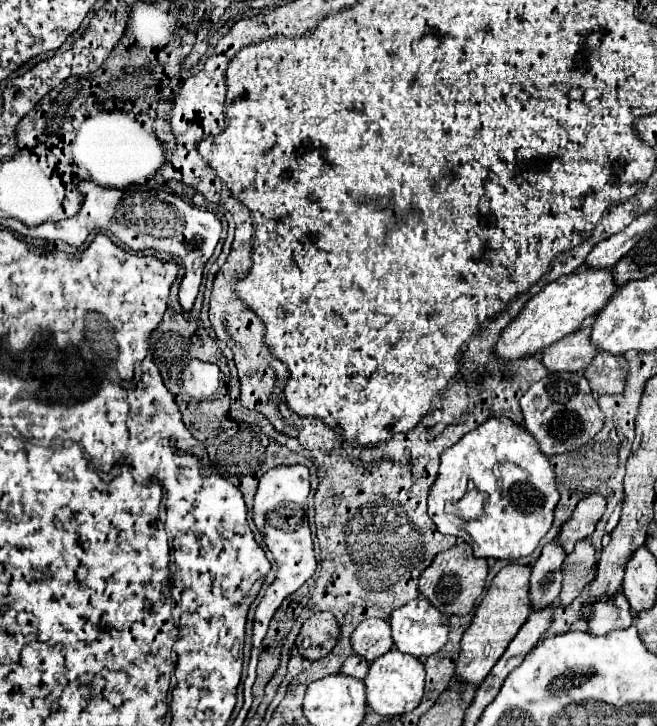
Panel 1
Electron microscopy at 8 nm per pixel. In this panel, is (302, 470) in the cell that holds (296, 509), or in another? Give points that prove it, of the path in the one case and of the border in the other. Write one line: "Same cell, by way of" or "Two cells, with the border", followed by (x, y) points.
Same cell, by way of (299, 505), (294, 474)

